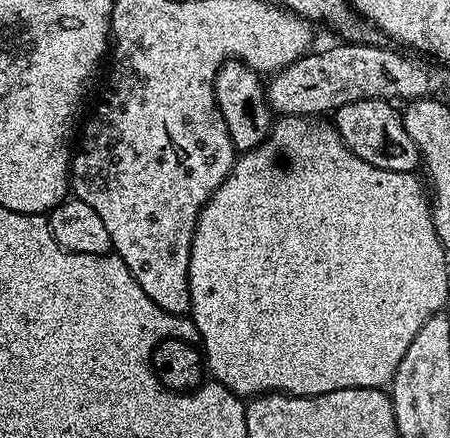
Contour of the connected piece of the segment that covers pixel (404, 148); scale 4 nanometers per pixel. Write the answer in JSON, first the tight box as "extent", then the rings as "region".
{"extent":[335,98,423,174],"region":[[[384,98],[352,102],[335,111],[335,125],[347,148],[359,156],[359,160],[367,160],[367,164],[375,164],[375,168],[413,174],[423,159],[415,140],[411,140],[407,132],[404,117],[393,106],[396,105]]]}

